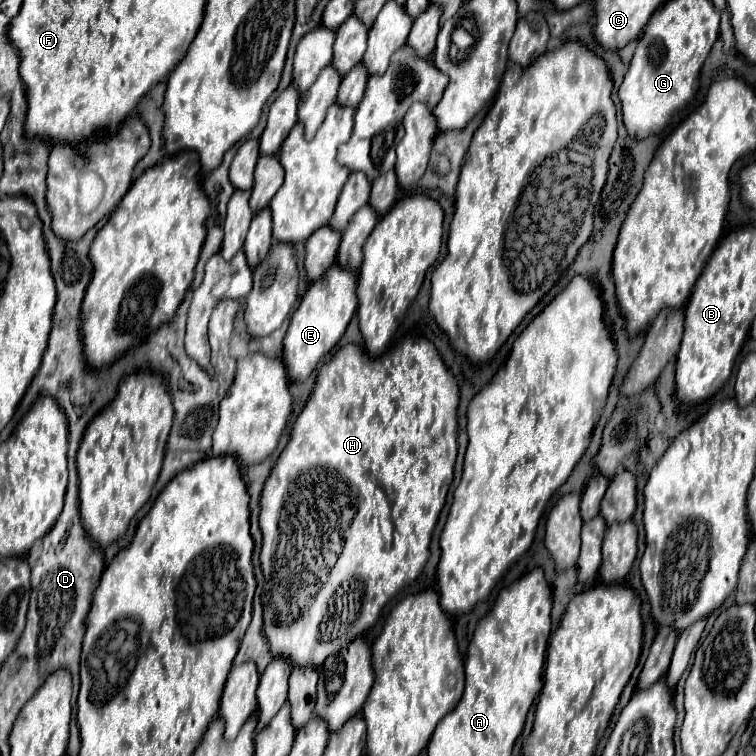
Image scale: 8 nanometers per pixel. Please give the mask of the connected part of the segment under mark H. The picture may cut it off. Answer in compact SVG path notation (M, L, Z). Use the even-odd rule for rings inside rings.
M407 336L395 346L389 354L383 354L375 360L363 356L359 346L347 344L335 352L335 356L321 368L315 390L307 400L303 412L297 416L293 424L291 438L281 452L279 460L275 462L259 506L259 526L263 532L263 548L261 548L261 568L265 576L263 586L263 634L269 642L273 656L283 656L293 662L293 666L321 666L325 658L341 648L345 648L353 638L359 638L367 628L375 624L381 616L383 606L397 594L399 588L415 582L421 574L427 558L429 558L429 542L439 518L439 512L445 504L447 490L453 482L455 472L455 458L457 458L457 404L459 404L459 388L457 380L441 360L437 348L421 336ZM285 584L287 592L291 594L291 606L285 606Z

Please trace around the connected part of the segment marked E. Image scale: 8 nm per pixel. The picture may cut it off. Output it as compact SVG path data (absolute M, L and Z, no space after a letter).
M335 264L305 292L301 306L291 316L291 324L283 338L283 362L293 382L305 382L317 368L319 360L325 354L329 354L333 346L339 342L339 338L343 336L349 320L357 310L355 288L357 288L355 272Z

